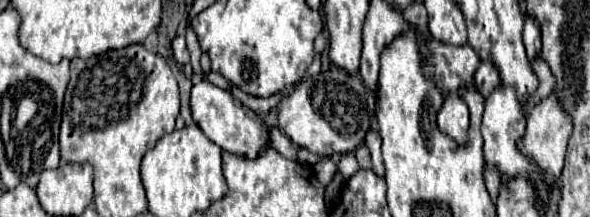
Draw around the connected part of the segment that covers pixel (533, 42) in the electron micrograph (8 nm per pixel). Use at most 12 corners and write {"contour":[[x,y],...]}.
{"contour":[[530,17],[524,25],[528,59],[540,55],[540,27]]}

